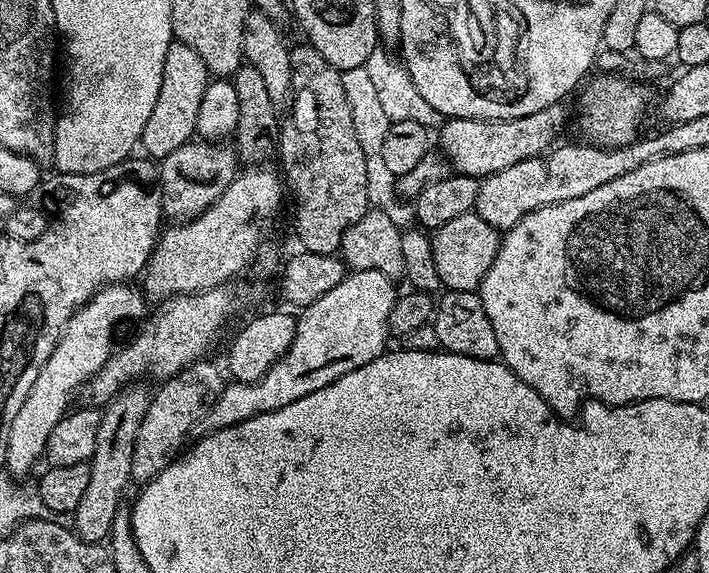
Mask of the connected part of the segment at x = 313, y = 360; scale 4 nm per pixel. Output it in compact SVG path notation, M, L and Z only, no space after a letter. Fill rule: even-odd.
M352 270L345 275L334 290L322 294L318 302L299 313L296 322L296 337L286 354L262 378L249 384L225 383L222 394L205 411L202 424L205 429L229 428L238 422L246 422L258 414L282 410L314 390L322 390L330 382L366 366L385 351L384 343L390 340L388 319L398 295L392 289L393 277L378 270Z

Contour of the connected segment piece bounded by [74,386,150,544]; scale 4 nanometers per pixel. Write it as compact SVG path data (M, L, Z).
M129 386L119 392L108 404L103 405L98 426L98 446L94 446L91 458L90 482L75 510L74 531L81 540L91 544L107 541L112 535L114 514L125 499L124 487L130 484L134 462L134 442L138 438L138 426L148 409L149 389Z

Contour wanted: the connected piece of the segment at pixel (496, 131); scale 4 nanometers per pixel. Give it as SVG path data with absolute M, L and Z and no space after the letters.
M563 103L546 106L534 114L509 120L458 120L445 119L439 129L440 143L438 148L451 164L451 171L461 176L483 178L506 170L517 162L526 162L526 158L543 156L561 139L560 131L564 123L569 123L570 112L564 109Z

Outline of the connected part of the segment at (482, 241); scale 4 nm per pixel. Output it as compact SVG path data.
M470 211L435 229L432 236L434 266L438 266L441 285L450 292L475 292L486 278L500 249L501 233L490 222L482 222L476 211Z

